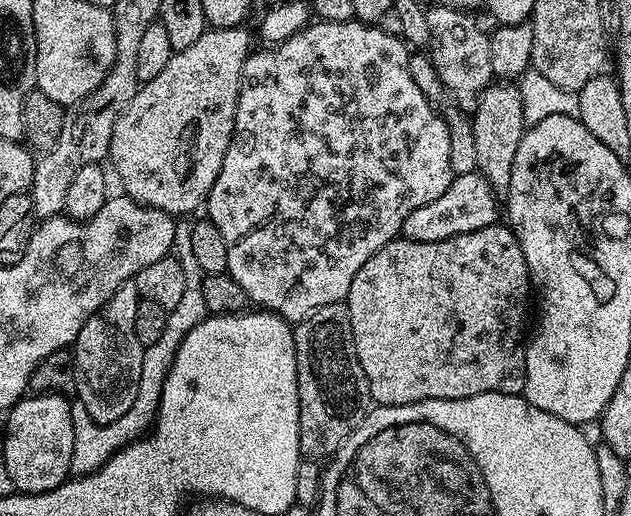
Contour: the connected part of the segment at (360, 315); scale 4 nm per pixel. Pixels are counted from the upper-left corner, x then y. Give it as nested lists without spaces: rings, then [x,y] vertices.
[[[507,225],[474,229],[474,233],[462,233],[446,241],[410,241],[403,237],[392,239],[382,249],[378,249],[378,253],[374,253],[374,257],[370,257],[370,261],[366,261],[362,269],[358,269],[358,273],[354,273],[354,282],[350,284],[350,293],[346,300],[354,349],[362,365],[362,373],[366,373],[372,403],[382,407],[397,407],[427,399],[465,399],[482,393],[521,394],[524,390],[524,370],[526,369],[524,314],[528,311],[528,295],[530,299],[526,257],[522,257],[522,249],[518,245],[516,234]]]

